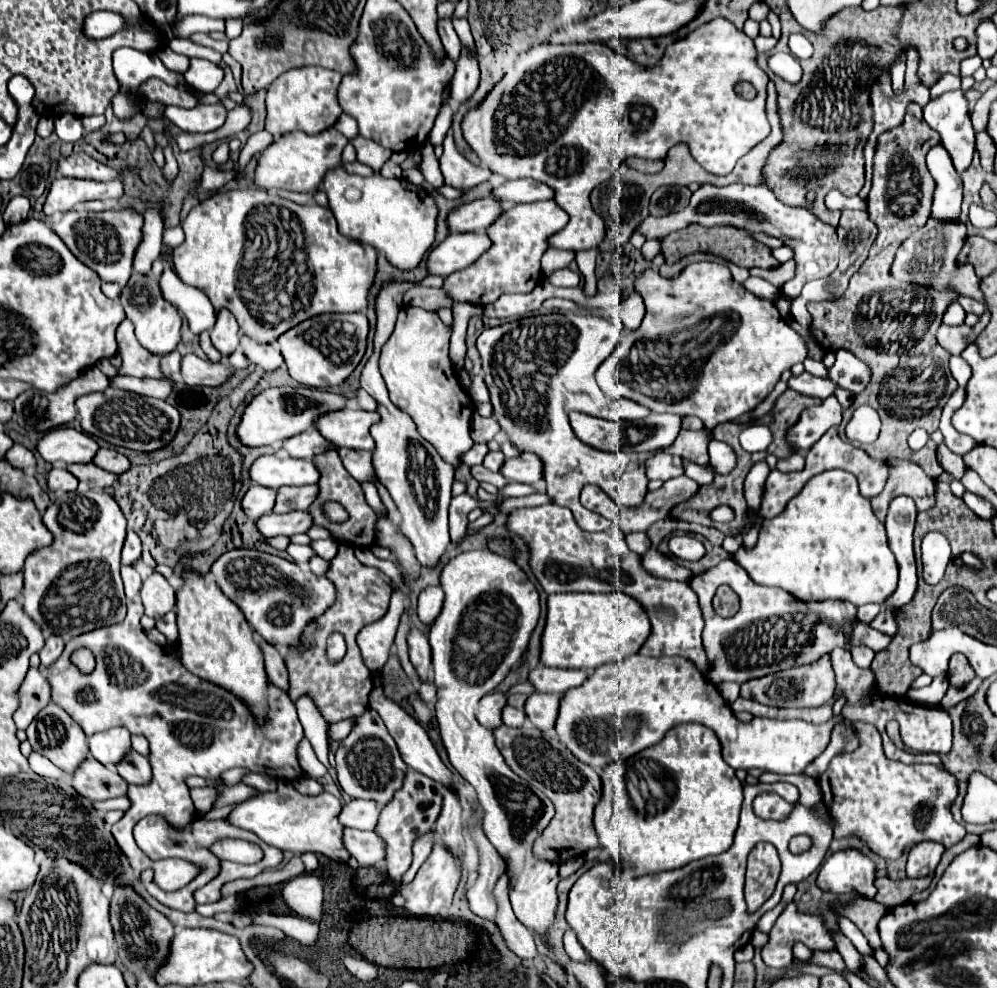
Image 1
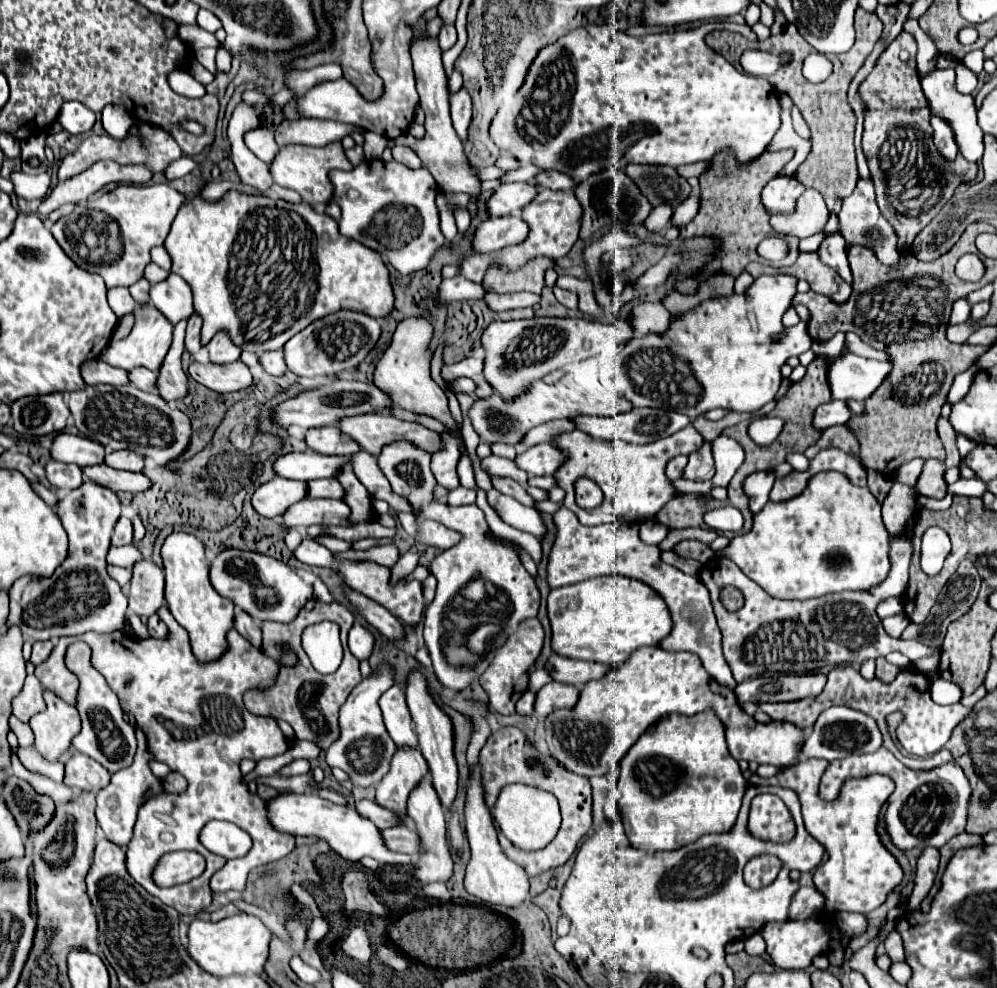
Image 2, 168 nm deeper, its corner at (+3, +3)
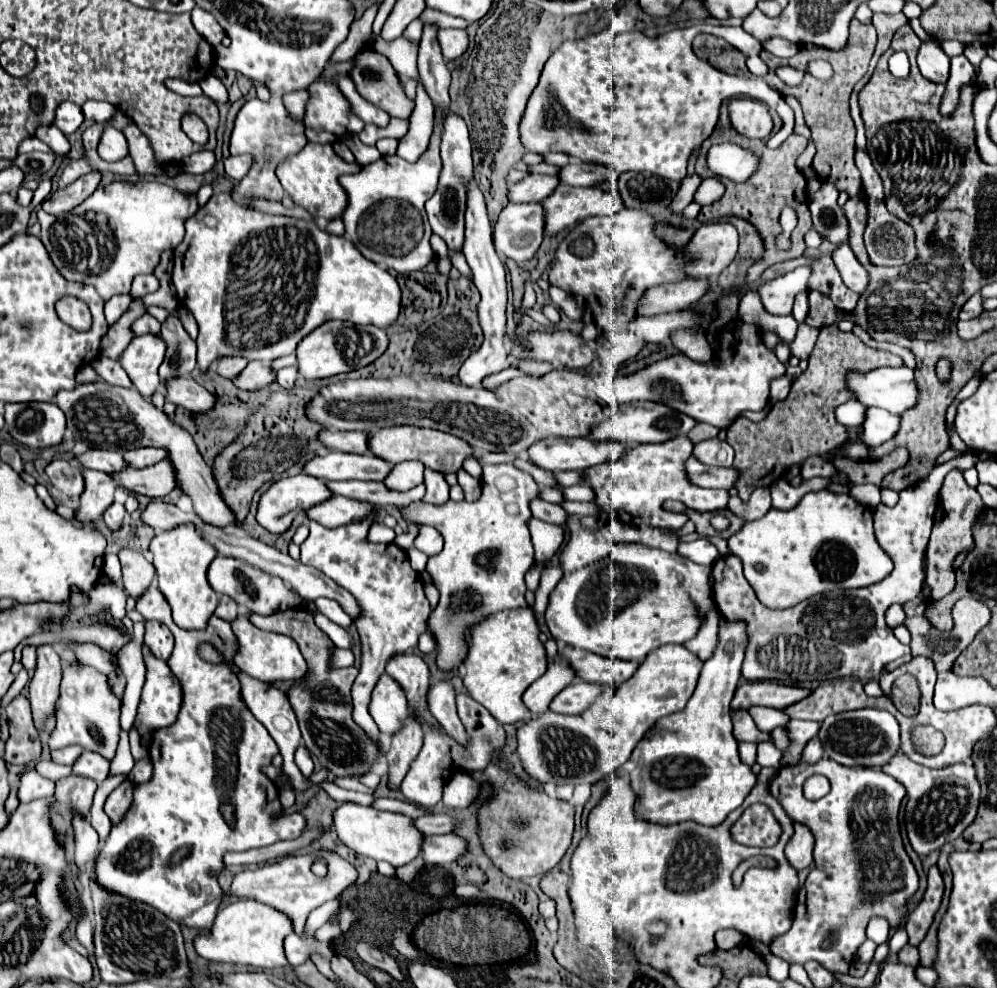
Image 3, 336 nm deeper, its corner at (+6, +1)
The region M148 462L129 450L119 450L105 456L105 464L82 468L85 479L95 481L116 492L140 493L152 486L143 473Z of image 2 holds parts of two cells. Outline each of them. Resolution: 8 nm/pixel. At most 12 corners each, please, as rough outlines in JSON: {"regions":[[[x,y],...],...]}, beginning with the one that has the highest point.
{"regions":[[[135,452],[106,454],[105,464],[115,469],[143,472],[148,462]],[[106,464],[82,468],[85,479],[116,492],[152,486],[143,472]]]}

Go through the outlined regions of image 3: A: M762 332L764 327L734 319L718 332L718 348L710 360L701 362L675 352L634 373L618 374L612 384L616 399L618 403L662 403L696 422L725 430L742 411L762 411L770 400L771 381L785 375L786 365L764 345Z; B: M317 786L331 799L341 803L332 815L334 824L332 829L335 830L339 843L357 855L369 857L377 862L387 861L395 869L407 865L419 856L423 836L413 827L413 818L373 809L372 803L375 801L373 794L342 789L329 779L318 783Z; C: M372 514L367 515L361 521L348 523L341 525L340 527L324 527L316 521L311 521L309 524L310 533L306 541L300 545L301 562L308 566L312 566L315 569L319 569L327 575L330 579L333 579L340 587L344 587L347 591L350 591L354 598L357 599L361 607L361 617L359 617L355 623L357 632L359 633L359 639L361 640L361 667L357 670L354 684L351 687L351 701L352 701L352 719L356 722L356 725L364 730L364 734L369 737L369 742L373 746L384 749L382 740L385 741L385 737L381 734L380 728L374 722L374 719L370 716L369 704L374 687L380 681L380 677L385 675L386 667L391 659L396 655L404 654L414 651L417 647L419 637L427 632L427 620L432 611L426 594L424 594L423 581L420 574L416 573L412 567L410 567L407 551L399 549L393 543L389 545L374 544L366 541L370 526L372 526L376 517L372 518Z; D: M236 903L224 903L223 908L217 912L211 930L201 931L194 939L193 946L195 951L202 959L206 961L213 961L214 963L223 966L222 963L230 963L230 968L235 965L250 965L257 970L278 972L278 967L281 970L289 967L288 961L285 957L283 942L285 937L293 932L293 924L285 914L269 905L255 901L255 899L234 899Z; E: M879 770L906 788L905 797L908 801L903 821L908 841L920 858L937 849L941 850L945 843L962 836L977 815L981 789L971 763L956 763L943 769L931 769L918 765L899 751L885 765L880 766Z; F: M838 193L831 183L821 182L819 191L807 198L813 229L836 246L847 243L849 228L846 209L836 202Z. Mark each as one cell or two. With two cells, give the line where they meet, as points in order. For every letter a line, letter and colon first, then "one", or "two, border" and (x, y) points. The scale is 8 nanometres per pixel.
A: one
B: two, border (341, 803), (349, 801), (371, 806)
C: one
D: one
E: one
F: one

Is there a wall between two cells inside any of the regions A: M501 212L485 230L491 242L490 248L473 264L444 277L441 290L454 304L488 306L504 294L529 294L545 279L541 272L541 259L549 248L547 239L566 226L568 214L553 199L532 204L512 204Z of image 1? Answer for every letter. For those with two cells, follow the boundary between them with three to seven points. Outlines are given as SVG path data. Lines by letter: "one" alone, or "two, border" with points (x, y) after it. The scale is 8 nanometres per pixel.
A: one

